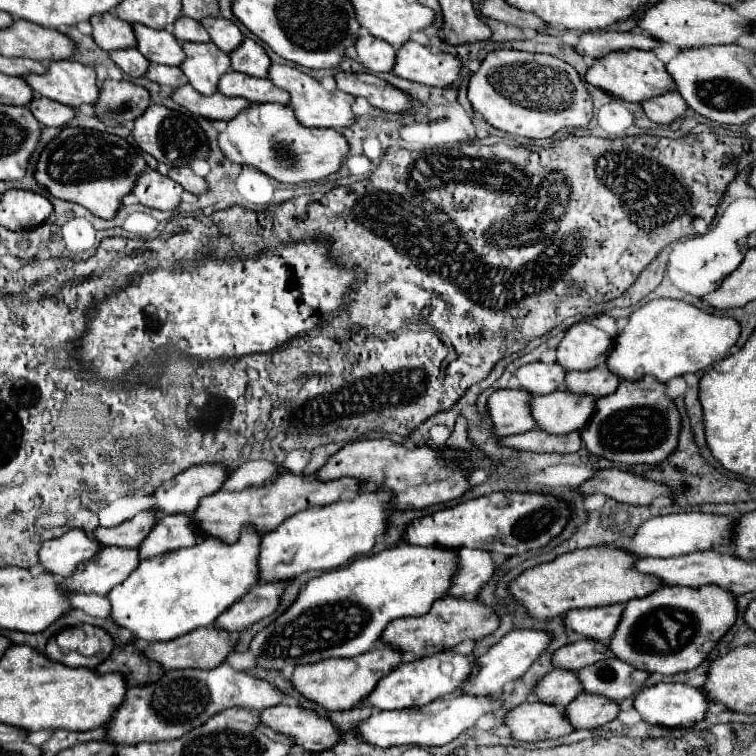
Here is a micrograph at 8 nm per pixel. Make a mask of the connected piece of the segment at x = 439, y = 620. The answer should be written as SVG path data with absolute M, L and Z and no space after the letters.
M444 596L444 598L436 600L436 604L424 616L398 618L398 620L390 622L380 640L394 648L400 648L402 652L414 652L420 658L426 654L436 654L440 650L454 648L462 640L480 640L486 634L492 634L498 626L500 626L498 614L490 606L480 604L476 598L468 600L468 598Z

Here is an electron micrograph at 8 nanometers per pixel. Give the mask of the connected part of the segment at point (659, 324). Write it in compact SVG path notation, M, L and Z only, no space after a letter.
M652 300L642 308L638 308L636 312L632 312L628 324L614 342L606 366L624 380L638 380L646 374L652 374L660 382L668 382L674 376L700 372L710 364L722 360L728 354L728 350L736 344L738 336L740 336L740 324L730 316L714 316L682 300Z

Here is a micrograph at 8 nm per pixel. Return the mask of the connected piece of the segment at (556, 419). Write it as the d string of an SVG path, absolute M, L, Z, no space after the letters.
M556 390L546 396L532 398L532 416L540 430L552 434L566 434L586 426L594 414L594 396L578 396L568 390Z

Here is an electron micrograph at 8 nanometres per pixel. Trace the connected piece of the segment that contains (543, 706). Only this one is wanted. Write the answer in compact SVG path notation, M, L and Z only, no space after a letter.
M524 702L516 706L506 714L506 726L514 738L526 742L558 738L574 730L564 710L546 702Z

